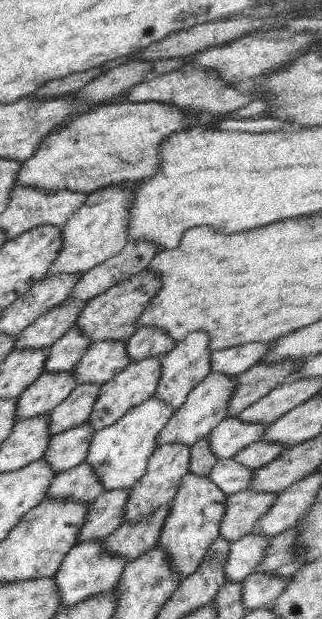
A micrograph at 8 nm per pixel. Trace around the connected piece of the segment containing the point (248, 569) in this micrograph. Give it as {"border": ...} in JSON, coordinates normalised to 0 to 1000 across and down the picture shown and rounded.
{"border":[[[780,861],[720,876],[705,901],[705,942],[755,939],[798,922],[823,901],[835,869],[835,864]]]}

